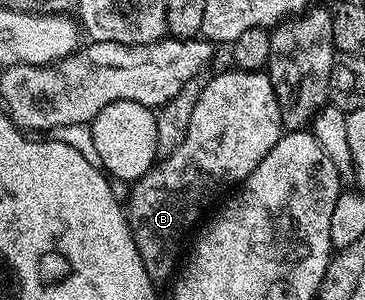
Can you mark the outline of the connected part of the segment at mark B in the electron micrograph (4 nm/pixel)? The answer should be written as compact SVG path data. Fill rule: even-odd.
M230 69L204 81L181 148L168 158L156 161L130 187L125 203L127 223L145 264L145 272L149 272L156 284L163 284L167 277L170 279L176 273L181 262L179 245L190 232L191 225L202 216L203 209L222 190L244 182L285 133L270 77L263 72Z

